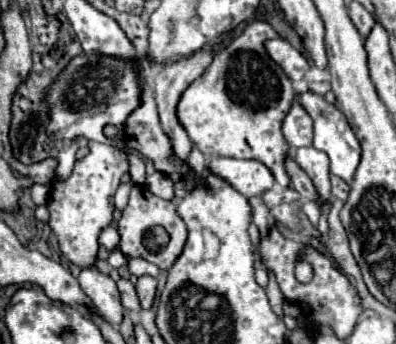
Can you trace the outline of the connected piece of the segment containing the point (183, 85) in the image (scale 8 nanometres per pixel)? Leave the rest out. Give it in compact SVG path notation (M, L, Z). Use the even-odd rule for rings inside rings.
M201 50L189 58L183 58L181 62L171 62L169 66L163 66L155 78L155 102L157 102L157 108L159 108L159 118L161 118L161 126L165 130L165 134L169 134L171 142L173 142L173 152L181 158L181 160L187 160L187 154L191 150L191 140L185 132L185 128L181 126L179 118L177 118L177 104L179 104L179 98L181 94L187 90L187 86L199 78L203 74L203 70L211 64L211 56L213 52L211 50Z

